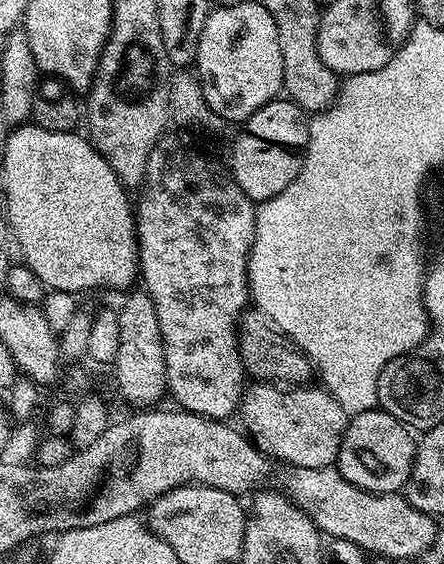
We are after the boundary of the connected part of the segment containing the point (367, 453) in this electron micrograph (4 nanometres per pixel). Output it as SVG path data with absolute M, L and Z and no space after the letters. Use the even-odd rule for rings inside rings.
M375 408L353 415L346 423L346 435L340 444L336 468L346 480L356 484L361 490L367 490L373 494L397 494L405 487L406 481L410 478L414 463L416 438L410 433L408 427L392 417L389 409L386 408Z

